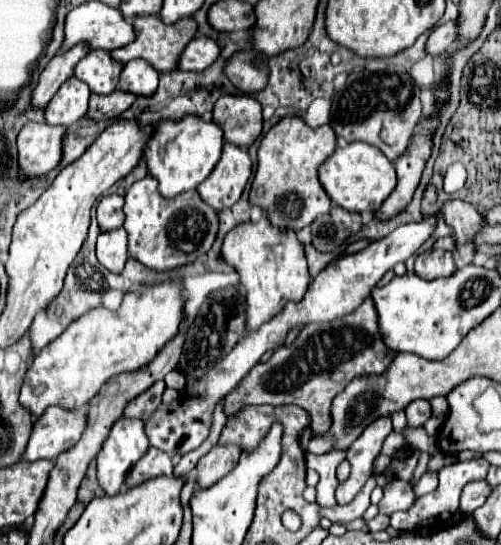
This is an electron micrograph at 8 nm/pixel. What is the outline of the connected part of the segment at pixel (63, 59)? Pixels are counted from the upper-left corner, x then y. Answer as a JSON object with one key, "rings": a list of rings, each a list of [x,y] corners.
{"rings":[[[74,46],[70,52],[58,52],[42,70],[38,84],[32,92],[32,108],[44,108],[56,90],[72,76],[74,66],[82,60],[82,56],[88,54],[86,46]]]}

